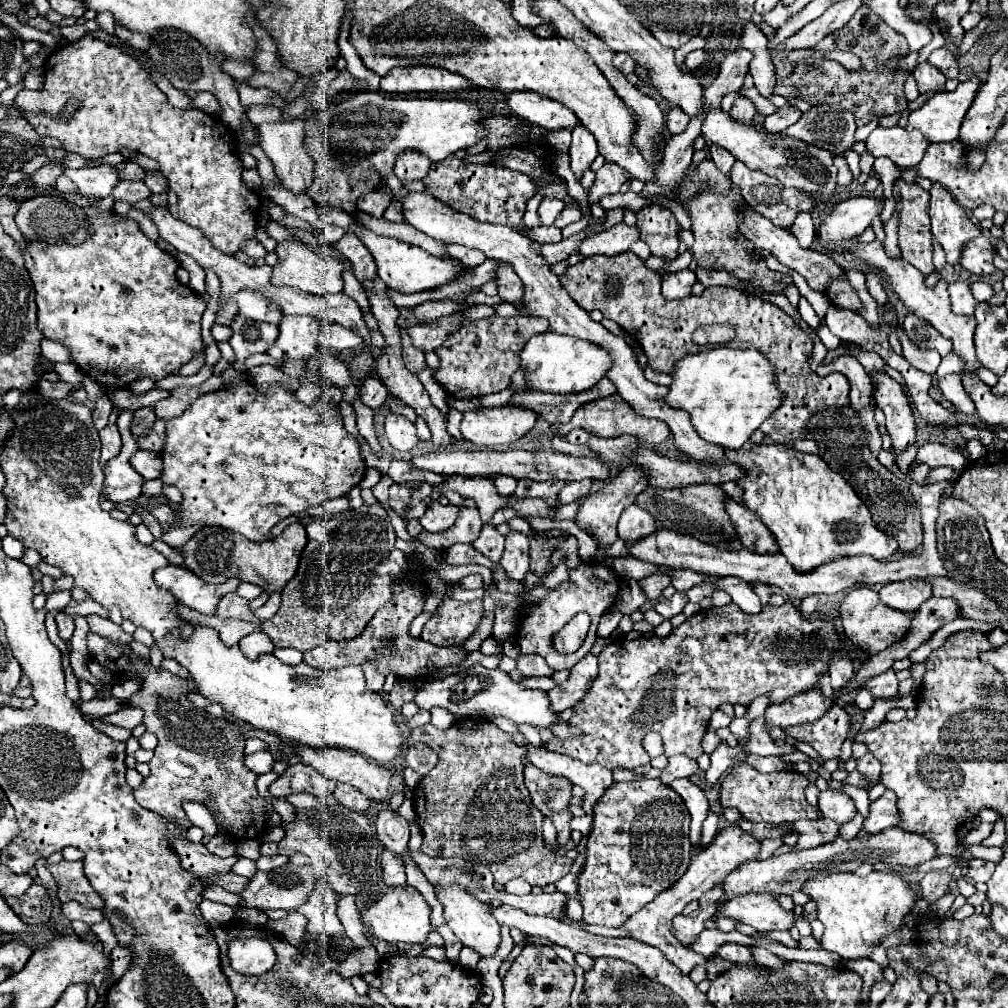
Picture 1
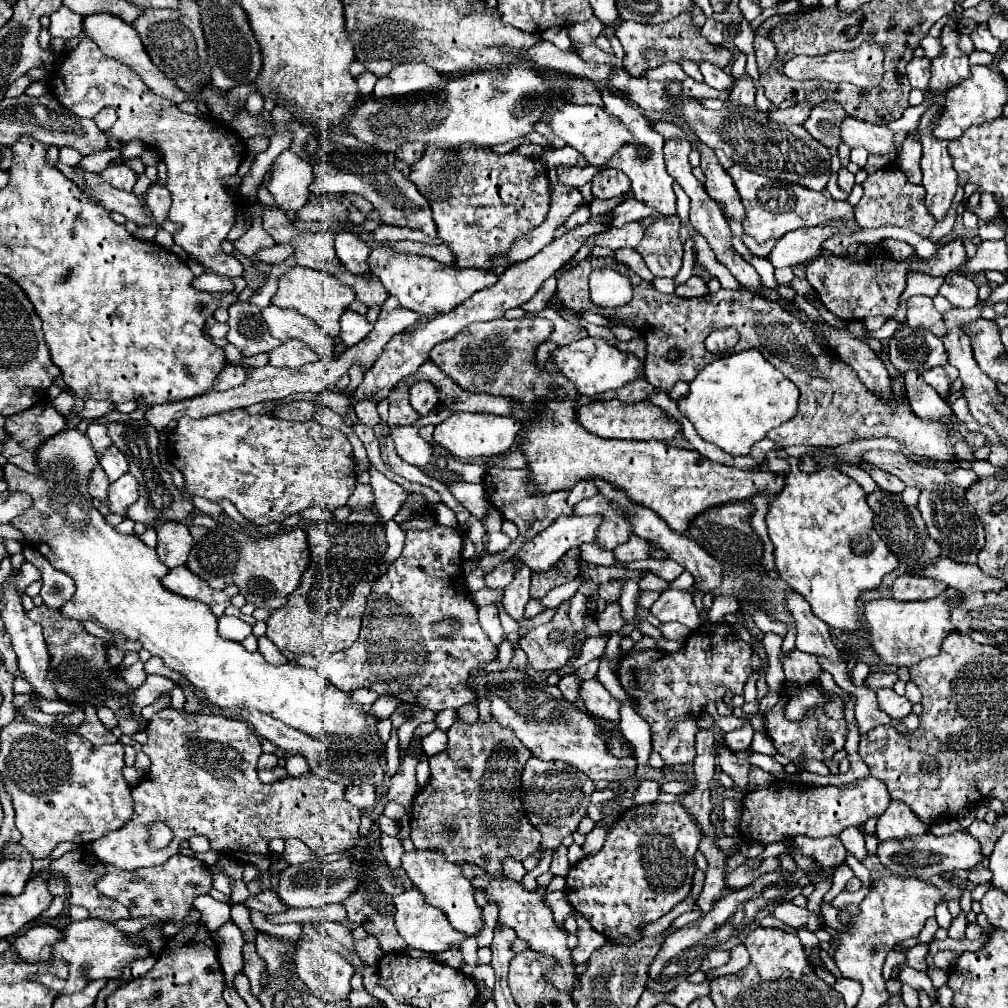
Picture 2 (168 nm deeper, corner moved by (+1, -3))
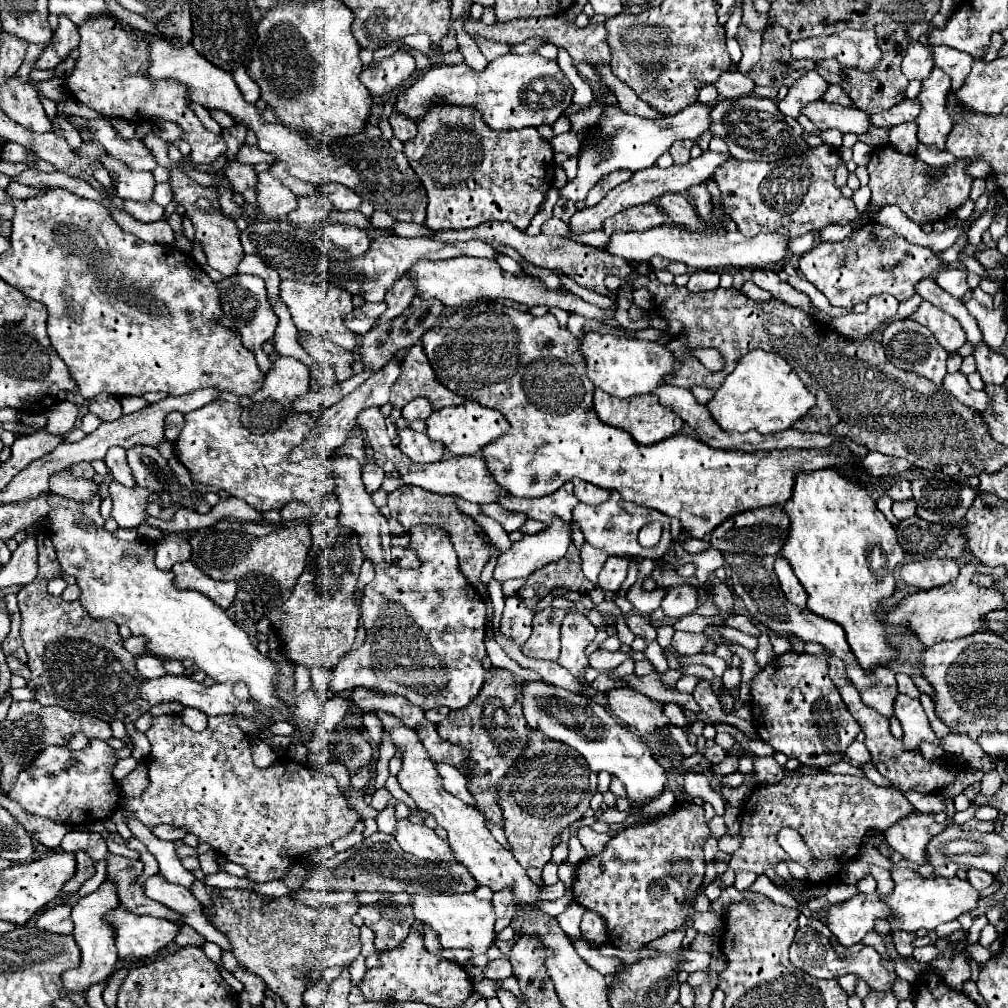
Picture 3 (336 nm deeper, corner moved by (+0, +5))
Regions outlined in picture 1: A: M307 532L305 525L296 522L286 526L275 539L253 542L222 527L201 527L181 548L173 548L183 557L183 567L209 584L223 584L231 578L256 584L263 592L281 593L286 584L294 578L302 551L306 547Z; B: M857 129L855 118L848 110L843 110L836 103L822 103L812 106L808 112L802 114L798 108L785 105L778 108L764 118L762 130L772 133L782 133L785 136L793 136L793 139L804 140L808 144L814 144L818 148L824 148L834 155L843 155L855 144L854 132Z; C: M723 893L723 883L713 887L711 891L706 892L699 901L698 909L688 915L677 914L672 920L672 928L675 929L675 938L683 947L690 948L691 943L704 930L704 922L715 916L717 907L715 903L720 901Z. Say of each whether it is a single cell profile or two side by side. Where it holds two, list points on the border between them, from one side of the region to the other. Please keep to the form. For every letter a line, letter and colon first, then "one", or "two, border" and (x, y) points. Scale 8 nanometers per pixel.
A: one
B: two, border (803, 115), (791, 124), (780, 132)
C: one

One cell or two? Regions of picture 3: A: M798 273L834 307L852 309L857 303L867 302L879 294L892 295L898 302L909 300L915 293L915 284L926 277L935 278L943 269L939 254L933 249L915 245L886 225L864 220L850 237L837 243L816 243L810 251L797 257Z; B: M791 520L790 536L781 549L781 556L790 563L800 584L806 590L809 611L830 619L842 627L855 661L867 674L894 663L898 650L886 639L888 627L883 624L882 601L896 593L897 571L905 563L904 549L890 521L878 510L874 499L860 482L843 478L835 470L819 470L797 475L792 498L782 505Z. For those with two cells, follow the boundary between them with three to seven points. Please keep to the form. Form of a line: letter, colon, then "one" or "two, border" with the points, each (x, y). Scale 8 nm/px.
A: one
B: one

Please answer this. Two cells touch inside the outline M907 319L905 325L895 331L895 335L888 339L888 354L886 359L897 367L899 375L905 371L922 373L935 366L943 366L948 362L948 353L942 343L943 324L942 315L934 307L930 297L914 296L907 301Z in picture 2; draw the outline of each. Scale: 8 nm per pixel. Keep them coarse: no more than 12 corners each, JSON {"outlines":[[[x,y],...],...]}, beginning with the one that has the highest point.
{"outlines":[[[930,297],[907,301],[905,325],[942,337],[942,315]],[[901,324],[886,342],[886,359],[920,374],[947,364],[942,339]]]}

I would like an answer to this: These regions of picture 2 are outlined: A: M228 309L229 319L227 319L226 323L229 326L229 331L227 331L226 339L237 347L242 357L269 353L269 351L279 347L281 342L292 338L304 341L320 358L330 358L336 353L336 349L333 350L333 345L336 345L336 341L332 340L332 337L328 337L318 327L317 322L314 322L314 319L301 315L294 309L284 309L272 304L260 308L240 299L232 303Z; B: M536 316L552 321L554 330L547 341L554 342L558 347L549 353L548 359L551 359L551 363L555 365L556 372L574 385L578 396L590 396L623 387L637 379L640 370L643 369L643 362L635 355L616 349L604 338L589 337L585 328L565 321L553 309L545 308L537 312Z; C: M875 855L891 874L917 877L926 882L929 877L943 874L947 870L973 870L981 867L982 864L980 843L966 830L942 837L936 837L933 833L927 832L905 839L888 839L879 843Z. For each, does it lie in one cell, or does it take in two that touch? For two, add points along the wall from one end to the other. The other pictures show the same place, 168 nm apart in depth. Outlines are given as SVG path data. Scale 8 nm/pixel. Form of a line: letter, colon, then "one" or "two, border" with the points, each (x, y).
A: two, border (260, 308), (258, 312), (264, 320), (267, 329), (281, 341)
B: two, border (587, 336), (573, 340), (569, 344), (558, 346)
C: one

